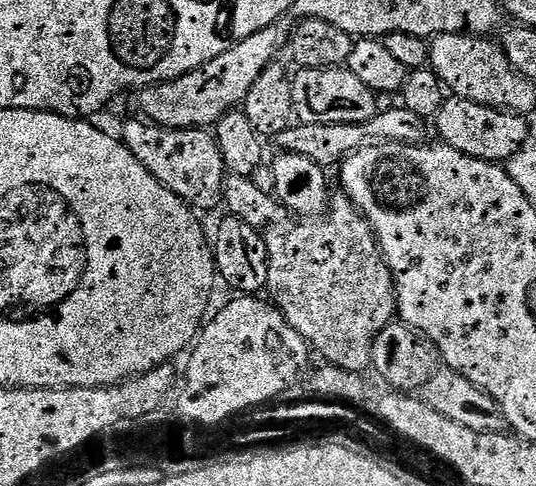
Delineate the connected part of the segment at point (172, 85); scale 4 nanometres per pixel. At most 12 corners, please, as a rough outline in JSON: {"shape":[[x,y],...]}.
{"shape":[[272,25],[168,83],[138,114],[210,128],[238,108],[284,50]]}

